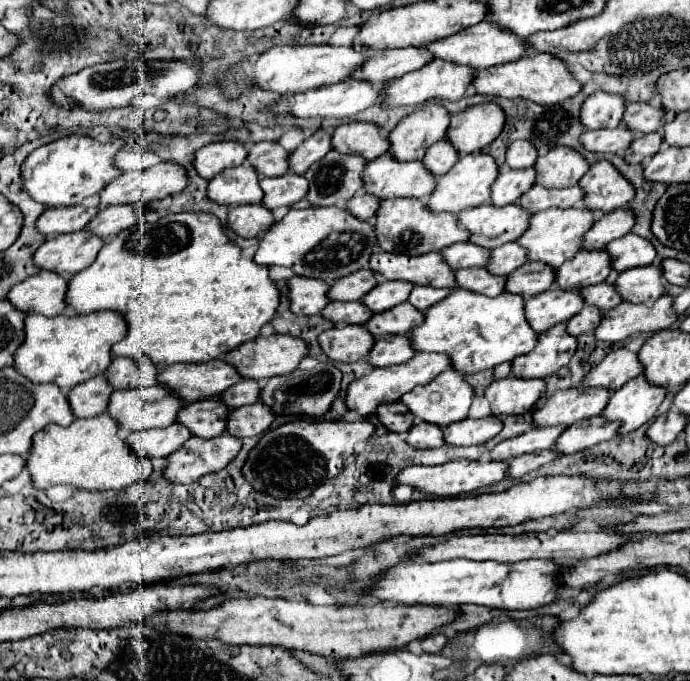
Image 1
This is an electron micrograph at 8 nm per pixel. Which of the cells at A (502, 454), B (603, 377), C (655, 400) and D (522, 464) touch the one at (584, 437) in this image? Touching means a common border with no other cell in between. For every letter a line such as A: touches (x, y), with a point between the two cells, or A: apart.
A: touches (558, 437)
B: apart
C: touches (613, 420)
D: touches (556, 451)

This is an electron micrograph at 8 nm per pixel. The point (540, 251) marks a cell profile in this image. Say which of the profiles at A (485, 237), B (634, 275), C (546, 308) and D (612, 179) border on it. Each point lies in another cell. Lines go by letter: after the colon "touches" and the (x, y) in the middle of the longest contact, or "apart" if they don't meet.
A: touches (526, 229)
B: apart
C: apart
D: touches (588, 208)

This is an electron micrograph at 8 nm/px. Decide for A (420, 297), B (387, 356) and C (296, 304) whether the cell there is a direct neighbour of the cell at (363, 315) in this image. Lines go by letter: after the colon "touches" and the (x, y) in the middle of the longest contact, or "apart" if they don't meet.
A: apart
B: apart
C: touches (324, 307)

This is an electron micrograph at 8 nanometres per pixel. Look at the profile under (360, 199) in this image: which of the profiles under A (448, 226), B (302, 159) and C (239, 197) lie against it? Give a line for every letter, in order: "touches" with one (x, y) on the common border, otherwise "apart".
A: touches (378, 207)
B: apart
C: apart

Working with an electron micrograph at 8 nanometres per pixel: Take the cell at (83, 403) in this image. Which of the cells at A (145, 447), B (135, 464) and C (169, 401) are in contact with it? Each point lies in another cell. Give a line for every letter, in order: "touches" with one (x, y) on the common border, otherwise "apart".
A: apart
B: touches (91, 416)
C: touches (108, 400)

